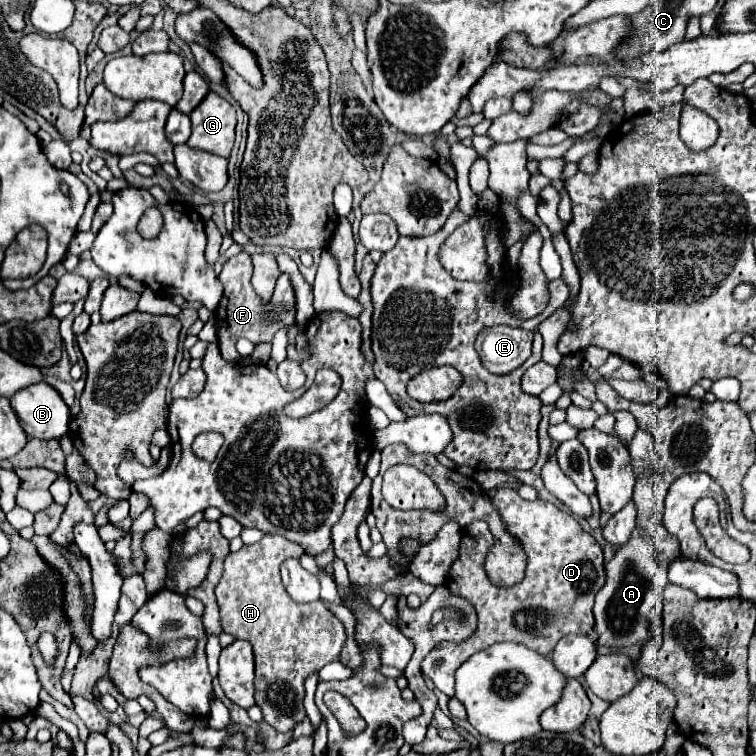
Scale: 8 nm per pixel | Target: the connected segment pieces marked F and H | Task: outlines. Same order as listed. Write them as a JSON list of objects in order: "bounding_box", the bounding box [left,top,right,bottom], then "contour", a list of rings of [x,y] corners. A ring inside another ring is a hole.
[{"bounding_box":[216,251,296,363],"contour":[[[240,251],[238,255],[226,259],[222,273],[218,275],[220,283],[224,285],[224,297],[218,305],[216,313],[216,325],[218,325],[218,343],[220,343],[220,353],[226,361],[236,363],[242,359],[242,355],[236,351],[236,341],[240,337],[250,339],[252,343],[262,343],[262,341],[272,341],[272,335],[280,325],[294,325],[294,315],[296,315],[296,299],[294,291],[290,285],[288,275],[278,277],[274,297],[268,305],[260,303],[260,297],[252,289],[251,276],[253,265],[250,265],[250,255],[246,251]]]},{"bounding_box":[216,535,346,731],"contour":[[[266,535],[254,545],[244,545],[240,551],[230,553],[224,561],[224,575],[216,587],[216,599],[222,617],[222,629],[236,639],[246,639],[254,647],[256,659],[256,705],[262,709],[264,721],[276,731],[292,731],[292,727],[306,717],[304,711],[304,679],[316,669],[322,669],[328,661],[338,659],[342,643],[346,639],[344,625],[336,619],[322,601],[300,605],[292,601],[280,579],[282,561],[304,554],[302,545],[286,541],[286,537]]]}]

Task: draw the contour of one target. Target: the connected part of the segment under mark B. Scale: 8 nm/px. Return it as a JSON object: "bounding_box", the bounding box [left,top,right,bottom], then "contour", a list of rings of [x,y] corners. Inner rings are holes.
{"bounding_box":[10,385,70,439],"contour":[[[30,385],[16,393],[10,401],[28,437],[60,439],[68,433],[70,411],[62,395],[52,385]]]}

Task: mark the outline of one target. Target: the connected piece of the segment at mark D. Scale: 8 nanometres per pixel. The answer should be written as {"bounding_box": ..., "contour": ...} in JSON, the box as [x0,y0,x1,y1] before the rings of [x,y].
{"bounding_box":[422,489,606,697],"contour":[[[498,489],[492,497],[492,505],[506,523],[506,531],[528,555],[526,575],[514,587],[496,587],[484,569],[486,555],[494,543],[488,524],[475,521],[464,529],[460,557],[450,567],[446,585],[452,593],[466,597],[474,605],[478,613],[478,631],[464,643],[442,643],[422,661],[422,673],[448,697],[454,697],[454,671],[470,655],[494,643],[524,643],[542,655],[550,655],[562,637],[572,633],[588,635],[594,629],[594,597],[606,583],[602,549],[572,515],[542,499],[524,501],[514,489]]]}

